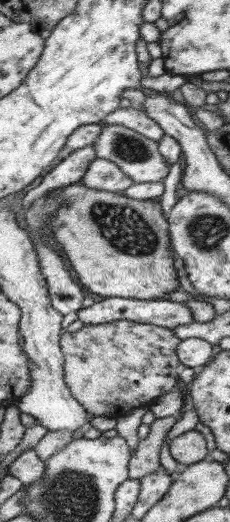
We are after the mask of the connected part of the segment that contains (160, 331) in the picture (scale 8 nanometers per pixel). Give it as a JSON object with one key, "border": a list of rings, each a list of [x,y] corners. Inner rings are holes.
{"border":[[[115,320],[104,324],[83,325],[76,332],[63,331],[61,347],[65,352],[65,379],[72,394],[95,416],[124,416],[132,408],[151,405],[159,396],[175,389],[178,382],[178,366],[181,364],[177,353],[181,338],[173,329],[155,324],[131,320]]]}

